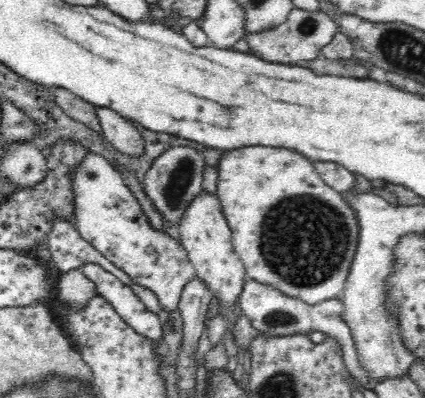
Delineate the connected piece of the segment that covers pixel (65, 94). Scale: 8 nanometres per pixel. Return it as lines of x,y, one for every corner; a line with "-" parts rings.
56,87
54,95
56,103
68,117
101,133
101,127
95,114
95,105
79,98
64,87

